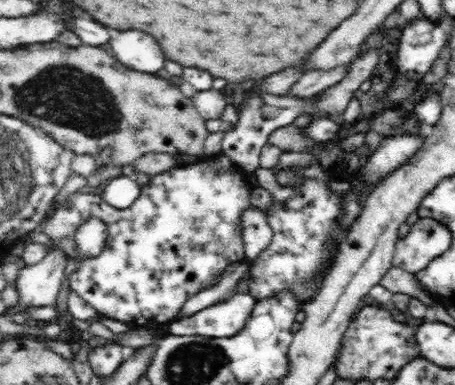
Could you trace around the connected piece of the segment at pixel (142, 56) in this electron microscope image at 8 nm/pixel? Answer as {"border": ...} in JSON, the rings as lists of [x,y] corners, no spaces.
{"border":[[[110,30],[112,55],[122,66],[132,70],[154,74],[164,66],[164,54],[156,40],[146,32]]]}

